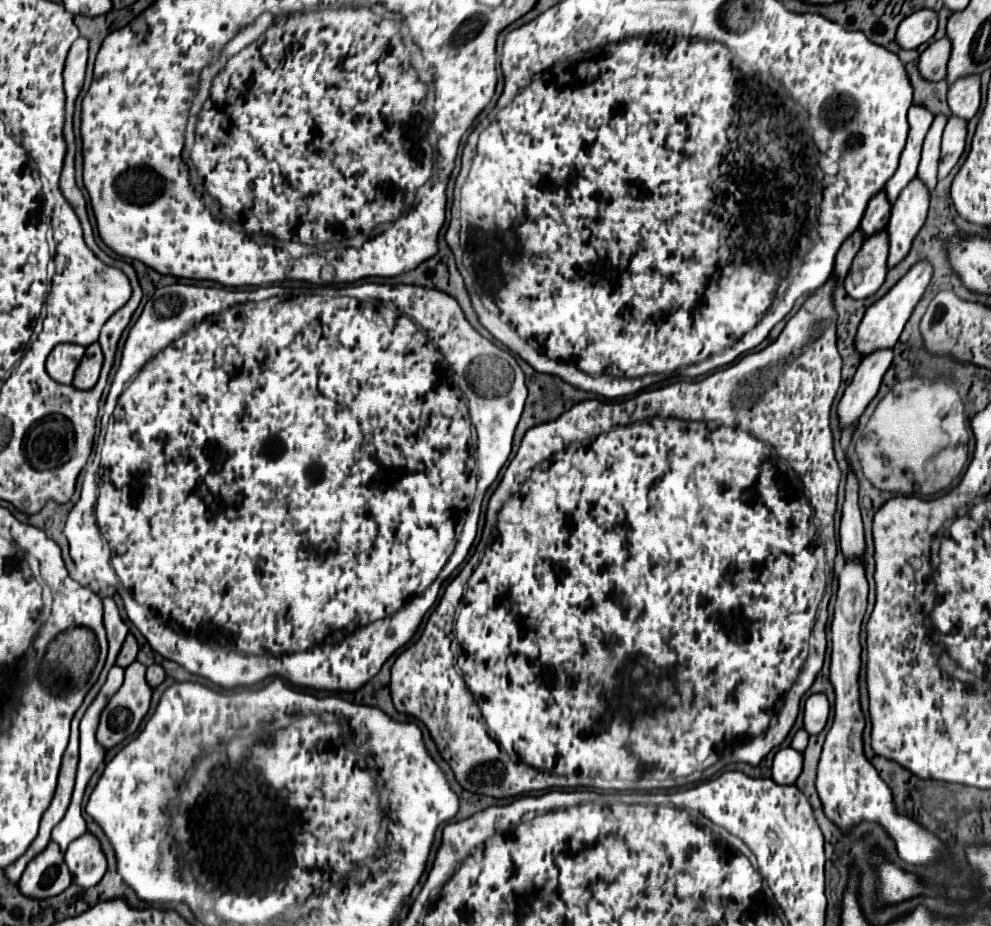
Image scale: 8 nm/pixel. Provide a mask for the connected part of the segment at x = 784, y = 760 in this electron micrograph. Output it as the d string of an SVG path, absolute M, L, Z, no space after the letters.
M780 748L772 762L772 778L776 784L794 784L802 772L802 754L794 748Z

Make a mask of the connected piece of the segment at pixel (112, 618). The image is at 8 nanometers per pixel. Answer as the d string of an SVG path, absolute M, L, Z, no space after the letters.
M104 598L104 626L106 626L106 634L108 634L108 644L110 644L110 652L108 652L108 660L106 660L106 670L114 666L116 656L122 648L122 642L128 634L128 626L122 622L120 614L118 614L118 606L112 598Z

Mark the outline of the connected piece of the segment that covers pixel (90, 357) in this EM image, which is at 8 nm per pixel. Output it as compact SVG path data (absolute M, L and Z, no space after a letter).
M94 342L86 348L86 354L76 370L72 386L78 390L94 388L94 384L98 382L98 376L100 376L100 368L102 368L102 350L100 350L100 344Z

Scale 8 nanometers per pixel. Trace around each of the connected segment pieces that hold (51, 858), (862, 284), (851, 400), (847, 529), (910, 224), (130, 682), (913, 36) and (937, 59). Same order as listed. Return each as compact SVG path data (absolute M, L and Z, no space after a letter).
M50 842L44 852L40 852L26 866L18 888L24 896L34 900L46 900L58 896L72 884L72 876L64 864L64 854L58 844Z
M884 230L864 240L844 280L844 288L848 296L862 300L872 296L882 286L888 272L886 252L888 252L888 238Z
M884 348L878 352L872 352L862 358L852 382L848 384L840 404L838 404L838 416L842 428L848 426L850 422L858 420L860 414L866 410L870 400L876 396L882 376L890 368L894 358L892 348Z
M848 468L848 478L846 478L846 494L840 520L840 548L844 556L858 556L862 560L864 530L858 506L858 478L852 468Z
M914 178L910 182L910 186L906 186L904 192L894 202L890 222L886 226L886 232L890 238L888 268L894 268L910 252L912 240L916 238L918 230L922 228L922 224L926 220L928 200L930 200L928 190L924 188L922 182L918 182Z
M134 662L126 668L126 676L124 676L124 684L122 688L110 698L110 702L106 704L106 708L102 710L100 714L100 724L98 724L98 732L96 732L96 740L100 742L102 748L112 748L116 744L120 744L122 740L126 740L128 736L132 736L142 718L148 714L148 708L150 708L150 698L152 698L152 688L148 686L146 678L146 666L140 664L140 662Z
M918 10L910 14L896 32L896 44L904 50L914 50L928 42L936 32L938 16L932 10Z
M942 38L932 42L918 60L918 72L924 80L940 82L946 76L946 62L950 58L950 40Z

